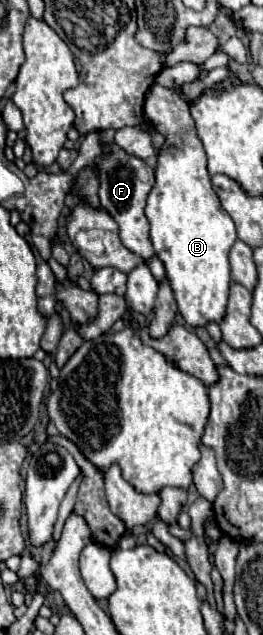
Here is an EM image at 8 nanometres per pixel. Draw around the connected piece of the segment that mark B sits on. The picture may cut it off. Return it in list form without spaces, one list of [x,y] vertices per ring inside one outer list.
[[[154,84],[144,102],[144,116],[154,130],[166,134],[166,144],[158,150],[156,184],[146,204],[154,254],[166,268],[166,276],[184,322],[194,328],[220,322],[226,312],[232,282],[228,252],[236,242],[234,222],[228,212],[222,210],[220,200],[212,190],[206,170],[206,154],[200,140],[184,142],[178,138],[178,132],[184,126],[194,128],[188,104],[178,96],[178,92]]]

